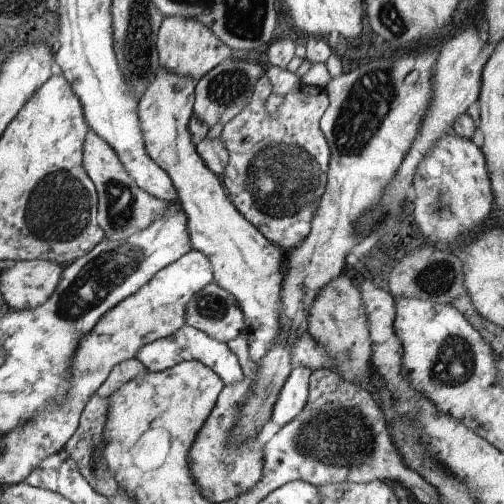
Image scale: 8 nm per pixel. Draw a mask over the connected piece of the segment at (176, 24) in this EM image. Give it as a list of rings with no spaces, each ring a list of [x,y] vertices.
[[[164,17],[157,33],[159,65],[170,73],[198,81],[204,74],[231,59],[231,48],[223,44],[208,26],[191,17]]]

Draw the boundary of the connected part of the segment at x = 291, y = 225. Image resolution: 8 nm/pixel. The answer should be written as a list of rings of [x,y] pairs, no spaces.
[[[263,74],[256,82],[253,96],[247,106],[226,125],[220,136],[229,153],[229,162],[220,178],[234,207],[269,242],[288,252],[302,243],[311,230],[311,221],[324,195],[327,171],[330,163],[330,148],[322,135],[319,123],[328,109],[329,99],[324,88],[298,86],[300,92],[288,93],[276,113],[265,110],[265,101],[272,93],[271,83]]]

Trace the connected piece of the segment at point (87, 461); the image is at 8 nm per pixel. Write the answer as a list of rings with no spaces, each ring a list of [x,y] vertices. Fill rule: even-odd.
[[[92,394],[80,414],[78,429],[66,442],[63,449],[76,462],[82,477],[90,484],[94,492],[110,499],[114,496],[114,492],[118,490],[120,484],[114,478],[114,474],[108,470],[108,464],[106,464],[106,458],[104,458],[104,450],[106,450],[106,442],[108,442],[104,438],[104,428],[106,428],[106,420],[108,420],[108,406],[110,404],[108,404],[107,398]]]

